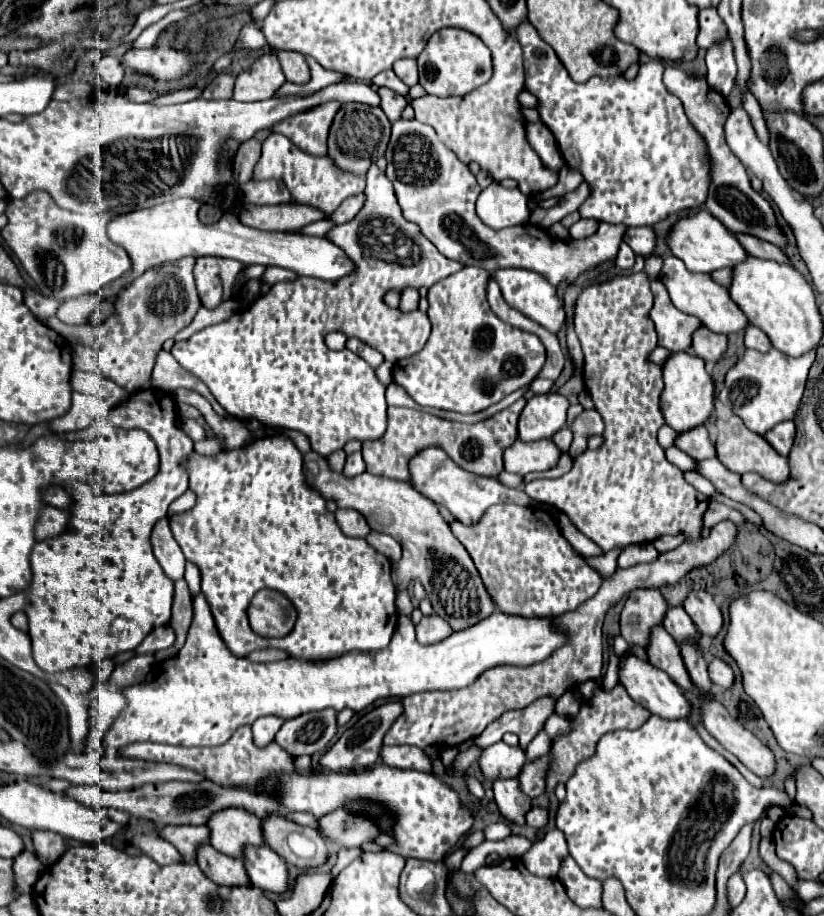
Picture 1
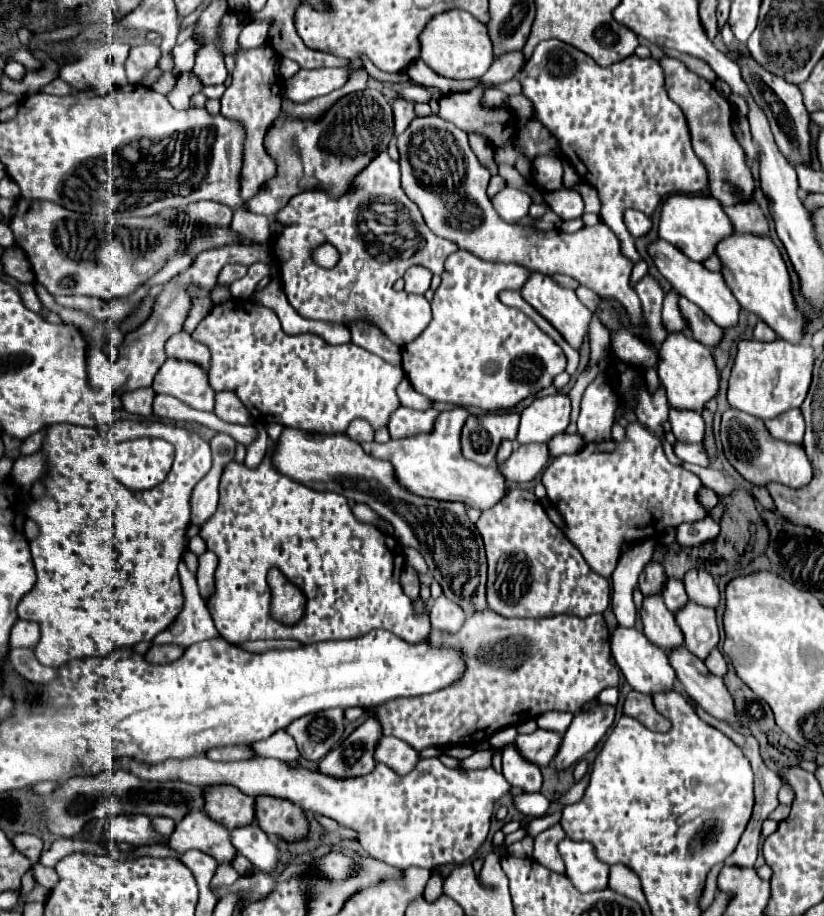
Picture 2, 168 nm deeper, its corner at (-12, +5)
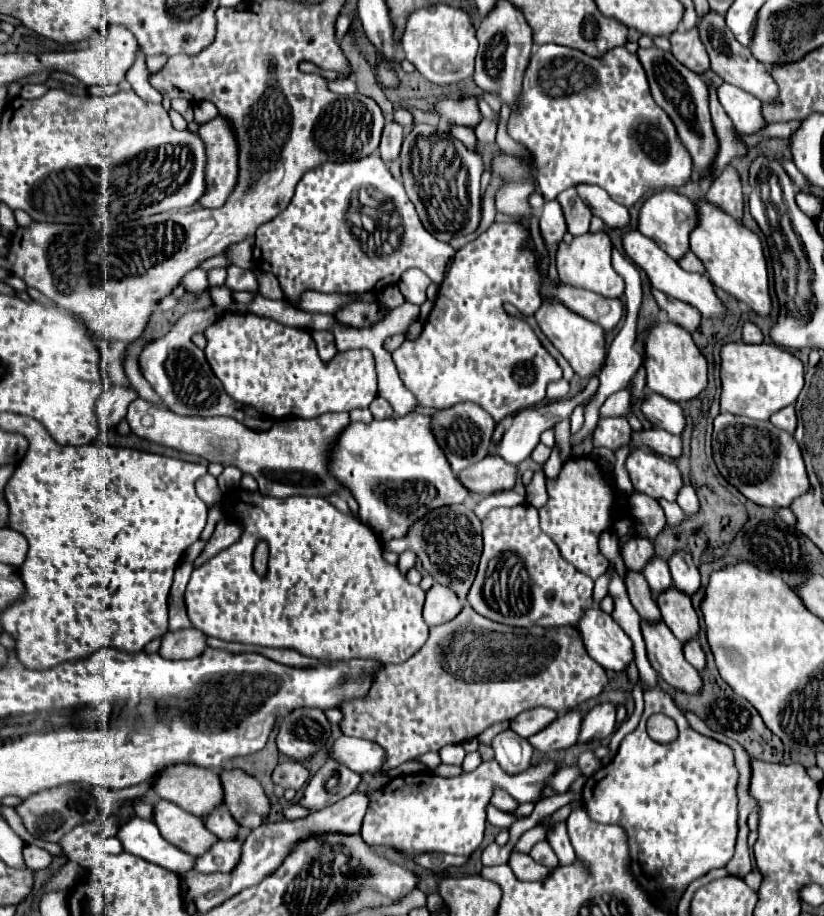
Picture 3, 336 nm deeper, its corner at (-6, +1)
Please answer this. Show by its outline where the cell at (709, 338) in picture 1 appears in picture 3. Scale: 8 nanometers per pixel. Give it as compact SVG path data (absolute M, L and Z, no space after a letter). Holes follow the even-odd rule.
M651 287L651 293L653 293L657 305L663 311L667 311L667 315L669 315L671 321L681 323L681 327L685 327L689 333L697 329L697 323L701 321L701 313L693 305L683 303L683 301L677 301L677 299L673 299L673 297L669 297L663 291L653 289L653 287Z

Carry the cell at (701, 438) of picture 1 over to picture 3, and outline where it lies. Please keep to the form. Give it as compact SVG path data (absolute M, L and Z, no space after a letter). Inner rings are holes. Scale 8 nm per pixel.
M645 393L641 399L641 413L649 423L653 423L653 427L661 427L673 435L681 435L685 427L681 405L669 403L669 399L657 393Z

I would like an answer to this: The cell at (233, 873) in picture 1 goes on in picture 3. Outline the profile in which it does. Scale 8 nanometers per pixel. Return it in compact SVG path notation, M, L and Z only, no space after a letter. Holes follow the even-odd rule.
M163 799L153 805L153 821L169 843L195 857L209 851L209 847L217 841L217 837L207 831L199 817Z

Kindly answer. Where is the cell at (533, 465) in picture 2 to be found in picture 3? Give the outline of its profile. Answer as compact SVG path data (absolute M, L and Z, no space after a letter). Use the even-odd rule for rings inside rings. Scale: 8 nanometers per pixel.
M493 455L469 465L459 475L459 481L465 489L479 495L491 495L495 491L513 489L517 479L517 469L503 459L497 459Z

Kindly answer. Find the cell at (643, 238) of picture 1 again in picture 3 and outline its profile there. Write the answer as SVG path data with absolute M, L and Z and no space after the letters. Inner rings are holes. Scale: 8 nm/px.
M577 185L575 187L579 197L585 201L585 205L591 209L591 213L599 219L603 219L603 223L607 227L625 227L629 223L629 213L627 207L615 203L607 191L603 191L597 185Z

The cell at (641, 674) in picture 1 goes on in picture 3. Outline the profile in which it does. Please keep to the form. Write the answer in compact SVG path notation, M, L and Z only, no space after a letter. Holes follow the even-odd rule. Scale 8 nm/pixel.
M599 607L585 609L577 625L587 653L605 669L621 671L633 661L633 647L625 631Z

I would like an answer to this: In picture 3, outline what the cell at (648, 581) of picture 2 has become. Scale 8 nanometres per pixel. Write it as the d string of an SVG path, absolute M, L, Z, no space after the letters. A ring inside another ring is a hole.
M633 537L633 539L623 543L621 555L623 555L623 561L625 561L627 569L641 571L645 567L645 563L655 555L655 551L653 551L651 539L647 539L647 537Z

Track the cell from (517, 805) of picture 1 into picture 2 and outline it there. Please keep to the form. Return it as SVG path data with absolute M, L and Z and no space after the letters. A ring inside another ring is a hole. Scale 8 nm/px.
M509 743L503 749L503 775L513 785L525 793L535 793L541 789L541 771L533 763L527 763Z

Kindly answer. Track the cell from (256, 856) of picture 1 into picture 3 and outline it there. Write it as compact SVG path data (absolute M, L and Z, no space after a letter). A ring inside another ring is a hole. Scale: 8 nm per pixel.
M219 805L209 815L205 815L203 823L219 839L229 839L229 835L237 835L237 831L239 831L239 823L235 823L231 819L229 809L225 805Z

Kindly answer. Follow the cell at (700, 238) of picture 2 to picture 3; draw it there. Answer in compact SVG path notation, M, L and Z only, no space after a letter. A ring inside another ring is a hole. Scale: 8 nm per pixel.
M663 189L663 191L657 191L653 195L649 195L641 209L639 209L639 225L637 229L653 239L669 257L673 259L681 259L681 255L687 253L689 249L689 233L691 229L697 225L697 217L695 217L695 203L679 193L675 193L673 189Z

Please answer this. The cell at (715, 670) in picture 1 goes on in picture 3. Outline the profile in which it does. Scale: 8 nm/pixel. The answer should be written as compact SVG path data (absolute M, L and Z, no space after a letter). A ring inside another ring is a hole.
M697 639L687 641L687 643L683 645L683 655L685 655L685 659L687 659L697 671L703 671L703 669L705 669L705 653L703 653L701 645L697 643Z

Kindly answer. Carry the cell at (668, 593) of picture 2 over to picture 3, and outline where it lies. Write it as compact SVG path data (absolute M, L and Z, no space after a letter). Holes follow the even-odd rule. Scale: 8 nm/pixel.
M653 557L645 567L643 567L643 575L653 591L653 595L659 595L661 591L665 591L665 587L671 587L671 573L667 567L667 561L661 557Z

